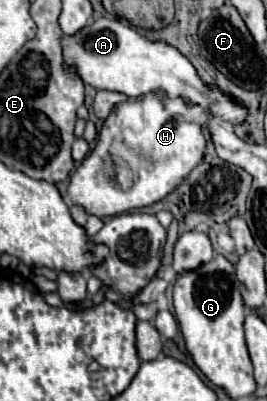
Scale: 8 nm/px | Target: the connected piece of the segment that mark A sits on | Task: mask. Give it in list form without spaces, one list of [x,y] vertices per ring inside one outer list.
[[[99,17],[87,23],[77,35],[63,35],[63,67],[75,69],[83,83],[95,89],[119,91],[129,97],[139,97],[149,91],[165,91],[169,97],[185,97],[189,103],[199,103],[205,111],[211,111],[217,119],[235,125],[247,117],[247,109],[235,103],[231,97],[223,95],[217,87],[205,87],[195,71],[195,67],[171,45],[151,43],[133,31],[129,25],[123,25],[117,19]]]

